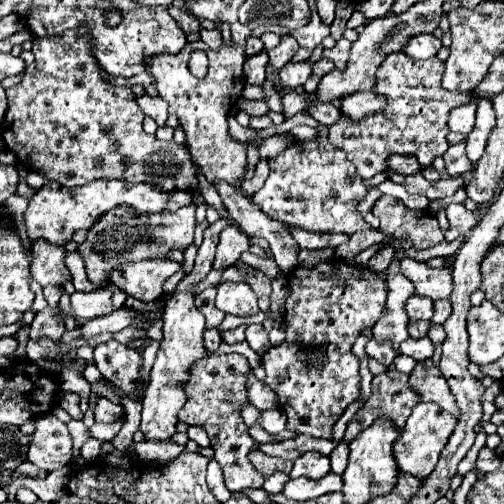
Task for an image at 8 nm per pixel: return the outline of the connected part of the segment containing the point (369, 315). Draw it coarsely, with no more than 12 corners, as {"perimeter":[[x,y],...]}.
{"perimeter":[[296,266],[266,384],[288,430],[332,440],[360,396],[352,344],[386,276]]}

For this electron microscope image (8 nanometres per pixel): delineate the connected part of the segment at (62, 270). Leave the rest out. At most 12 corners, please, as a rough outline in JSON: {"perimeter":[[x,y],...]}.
{"perimeter":[[46,240],[32,248],[32,278],[40,286],[72,280],[66,250]]}

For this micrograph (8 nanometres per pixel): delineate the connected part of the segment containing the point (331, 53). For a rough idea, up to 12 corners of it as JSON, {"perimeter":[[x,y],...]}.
{"perimeter":[[340,38],[334,48],[324,50],[338,70],[346,68],[350,42]]}

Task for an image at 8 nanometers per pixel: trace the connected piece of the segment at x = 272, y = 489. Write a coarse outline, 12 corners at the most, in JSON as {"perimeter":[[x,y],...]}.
{"perimeter":[[276,472],[266,478],[262,488],[268,494],[280,494],[288,474]]}

